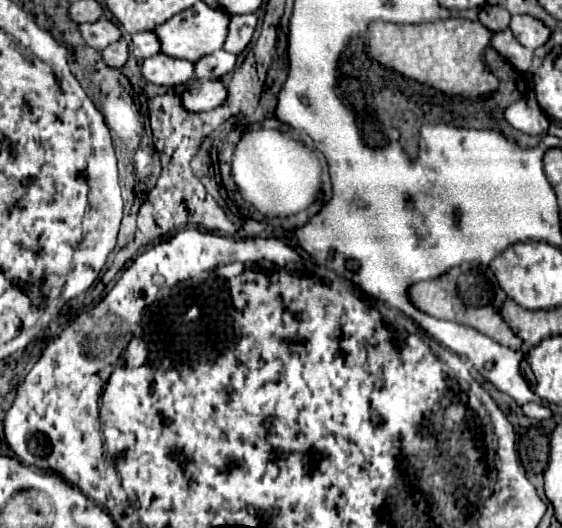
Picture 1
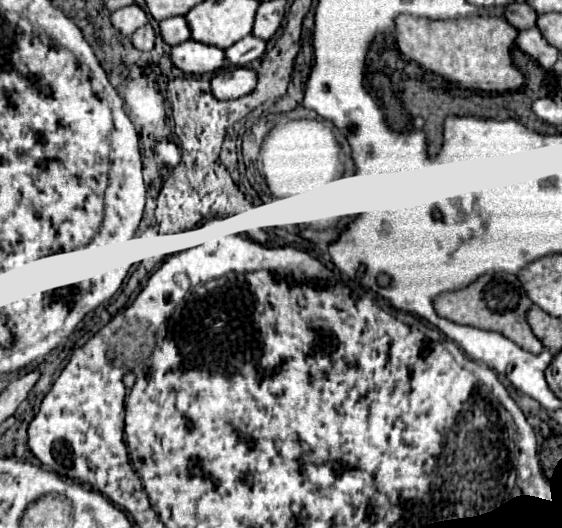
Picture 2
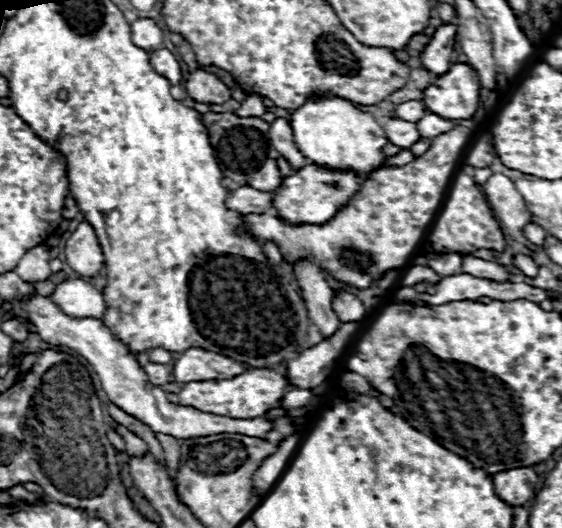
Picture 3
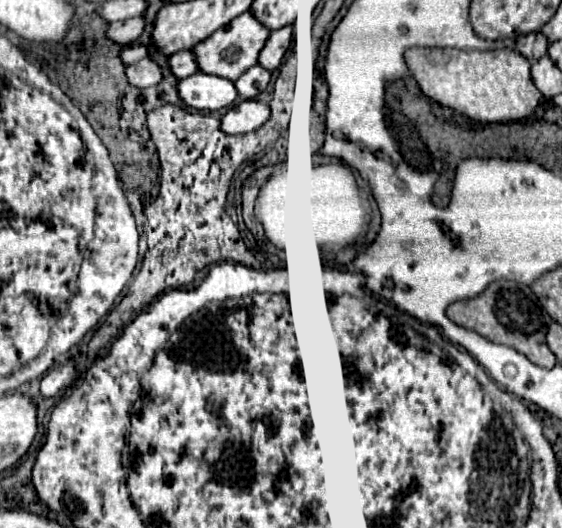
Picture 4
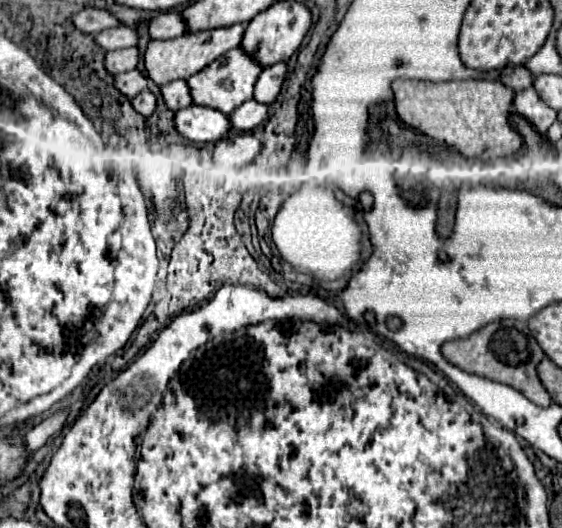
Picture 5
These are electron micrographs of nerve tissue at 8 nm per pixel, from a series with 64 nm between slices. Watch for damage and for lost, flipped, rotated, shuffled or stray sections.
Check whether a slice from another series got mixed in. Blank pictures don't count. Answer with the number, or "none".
3

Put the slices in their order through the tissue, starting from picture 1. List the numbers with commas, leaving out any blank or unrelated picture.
1, 2, 5, 4

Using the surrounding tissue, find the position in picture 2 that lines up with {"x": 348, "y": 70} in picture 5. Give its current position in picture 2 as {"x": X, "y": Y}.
{"x": 351, "y": 4}

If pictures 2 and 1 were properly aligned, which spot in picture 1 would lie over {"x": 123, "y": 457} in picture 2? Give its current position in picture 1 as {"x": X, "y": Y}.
{"x": 100, "y": 452}

